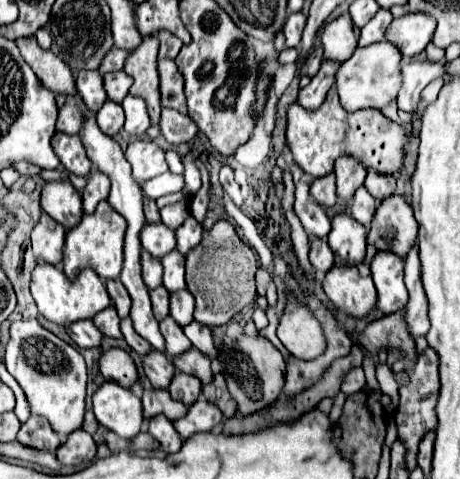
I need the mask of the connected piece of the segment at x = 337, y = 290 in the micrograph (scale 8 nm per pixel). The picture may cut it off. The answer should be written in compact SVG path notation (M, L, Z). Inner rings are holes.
M333 265L323 279L329 301L353 317L365 317L375 309L377 293L371 277L363 277L355 265Z

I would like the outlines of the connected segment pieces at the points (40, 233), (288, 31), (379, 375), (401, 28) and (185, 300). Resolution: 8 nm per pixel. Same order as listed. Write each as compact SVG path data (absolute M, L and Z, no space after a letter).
M41 213L41 219L31 233L35 257L51 265L59 265L63 257L63 241L65 241L65 227L59 225L55 219L51 219L47 213Z
M293 13L287 19L287 23L283 27L283 33L285 33L285 39L287 39L285 41L287 47L297 47L301 43L301 33L303 33L305 21L307 21L307 17L303 13Z
M386 363L376 366L376 378L382 393L391 397L391 404L385 408L389 415L392 415L399 404L399 386L394 378L394 374Z
M407 11L403 17L391 21L385 39L399 47L405 59L411 59L427 47L435 33L435 27L437 27L435 17Z
M187 289L175 291L175 295L171 295L171 311L169 311L169 315L181 327L185 327L187 323L193 321L193 305L195 305L195 299Z

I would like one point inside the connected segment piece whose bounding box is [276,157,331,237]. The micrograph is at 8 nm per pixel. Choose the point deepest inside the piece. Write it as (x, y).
(316, 223)

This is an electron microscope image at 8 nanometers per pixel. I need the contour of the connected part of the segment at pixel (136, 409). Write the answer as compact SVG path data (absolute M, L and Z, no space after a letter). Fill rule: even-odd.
M105 381L95 391L93 413L103 427L115 431L123 439L133 439L141 431L141 401L131 389L119 387L115 381Z

